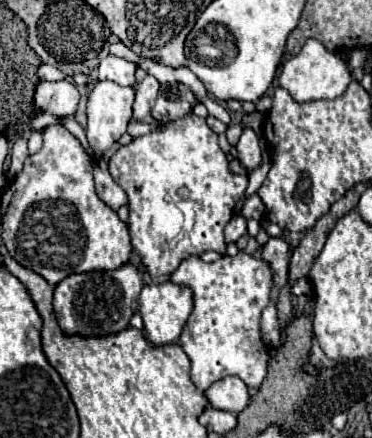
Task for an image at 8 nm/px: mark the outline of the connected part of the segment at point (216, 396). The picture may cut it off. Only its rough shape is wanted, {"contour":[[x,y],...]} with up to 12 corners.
{"contour":[[224,377],[206,389],[214,409],[240,413],[248,387]]}

